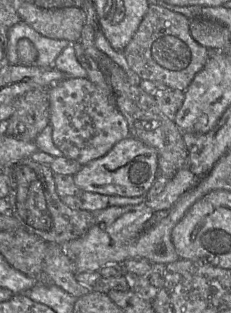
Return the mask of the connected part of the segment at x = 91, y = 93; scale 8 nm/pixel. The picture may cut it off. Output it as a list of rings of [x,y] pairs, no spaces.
[[[65,78],[52,85],[49,90],[50,120],[52,140],[62,154],[85,165],[109,152],[112,147],[130,136],[128,124],[111,97],[102,93],[88,78]]]

